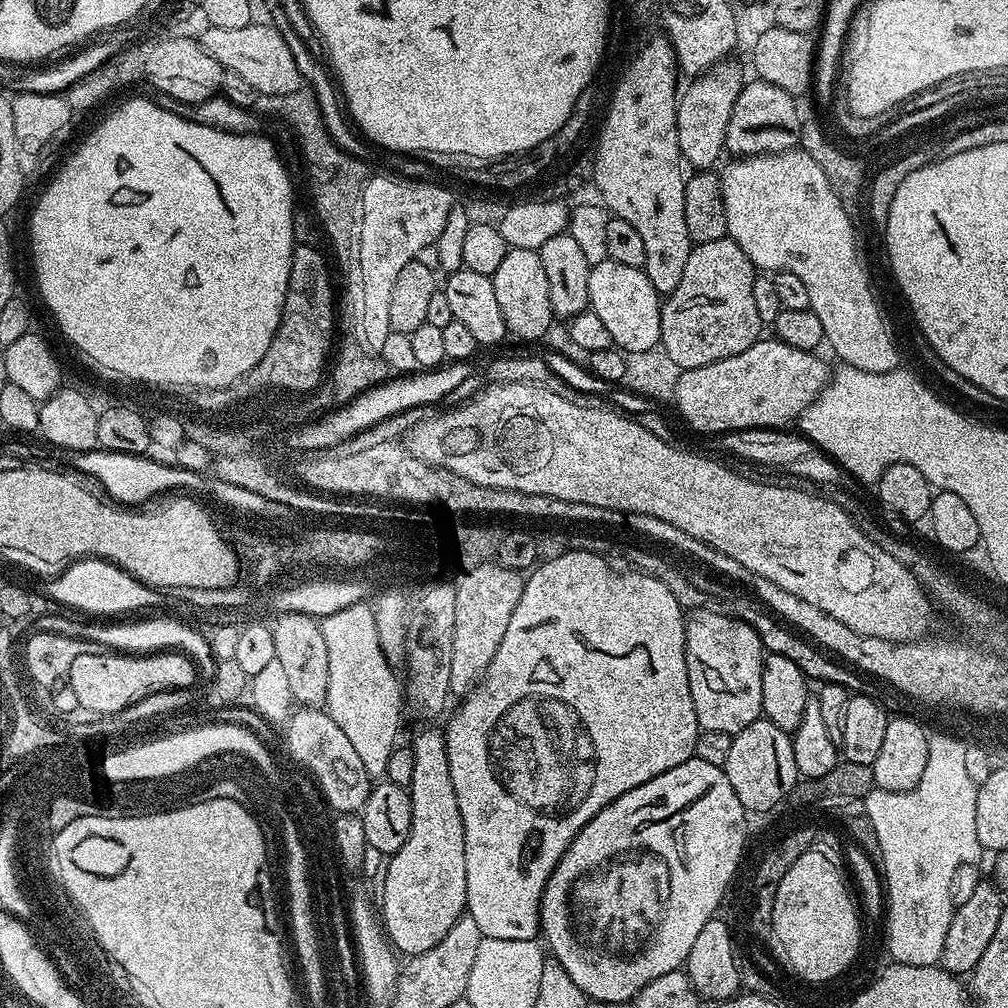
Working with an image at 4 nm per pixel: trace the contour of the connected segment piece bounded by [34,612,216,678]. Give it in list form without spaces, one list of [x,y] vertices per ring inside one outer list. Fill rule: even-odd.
[[[48,612],[44,616],[40,617],[35,623],[34,628],[36,632],[48,632],[50,634],[60,635],[62,637],[68,637],[70,639],[80,639],[84,641],[92,641],[99,644],[99,647],[106,647],[107,649],[116,652],[125,652],[128,654],[150,654],[163,650],[181,650],[185,656],[197,667],[197,671],[204,677],[210,678],[215,675],[216,659],[212,652],[211,641],[202,633],[199,629],[194,630],[192,627],[174,619],[174,618],[152,618],[150,620],[140,620],[138,622],[132,622],[130,624],[108,624],[112,622],[106,622],[100,624],[98,622],[84,622],[82,620],[76,620],[68,616],[62,616],[60,614],[54,614],[54,612]]]

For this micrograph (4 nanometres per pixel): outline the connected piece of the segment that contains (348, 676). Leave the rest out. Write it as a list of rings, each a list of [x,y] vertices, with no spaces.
[[[360,603],[342,609],[336,614],[320,620],[320,629],[326,638],[326,658],[330,658],[330,674],[328,675],[328,698],[326,711],[330,718],[346,734],[346,739],[354,746],[358,758],[362,758],[362,766],[366,766],[369,776],[384,776],[386,762],[390,754],[398,746],[396,735],[400,732],[400,696],[402,700],[402,684],[396,681],[393,665],[384,657],[382,646],[378,642],[378,626],[376,613],[367,603]]]

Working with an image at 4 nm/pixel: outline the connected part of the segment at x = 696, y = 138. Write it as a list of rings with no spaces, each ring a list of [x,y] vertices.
[[[732,60],[721,61],[708,73],[695,77],[681,93],[676,107],[678,144],[685,163],[696,170],[708,170],[724,152],[726,128],[730,124],[734,102],[744,85],[744,77]]]

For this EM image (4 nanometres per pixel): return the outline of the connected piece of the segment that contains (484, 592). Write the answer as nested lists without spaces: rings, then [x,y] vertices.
[[[487,562],[467,569],[460,581],[455,581],[455,621],[454,642],[451,647],[451,695],[463,698],[484,678],[484,671],[490,666],[502,638],[506,634],[506,626],[510,626],[510,614],[514,614],[514,606],[518,606],[518,598],[522,598],[525,577],[512,568],[502,566],[499,562]]]

